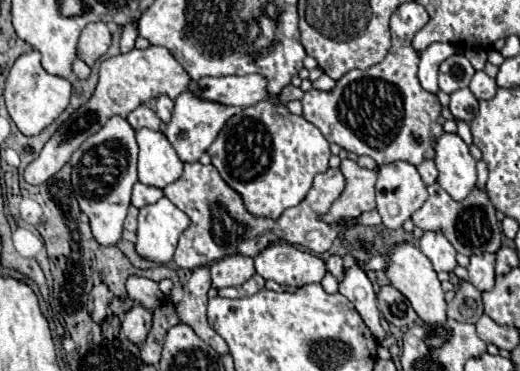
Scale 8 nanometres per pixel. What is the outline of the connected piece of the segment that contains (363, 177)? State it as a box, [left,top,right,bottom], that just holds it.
[319,160,377,224]

